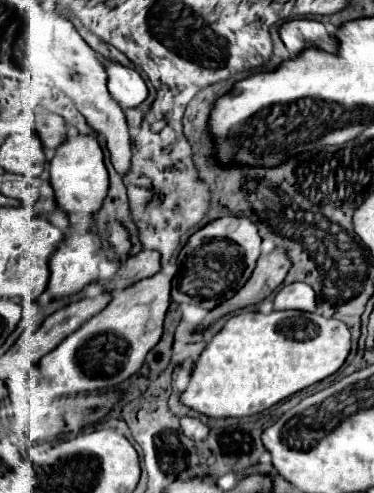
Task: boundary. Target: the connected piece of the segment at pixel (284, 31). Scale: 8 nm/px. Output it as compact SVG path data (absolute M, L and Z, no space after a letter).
M308 18L288 20L280 26L280 38L292 56L298 56L312 44L324 48L330 46L330 52L336 52L334 36L326 36L326 26L318 20L308 20Z

